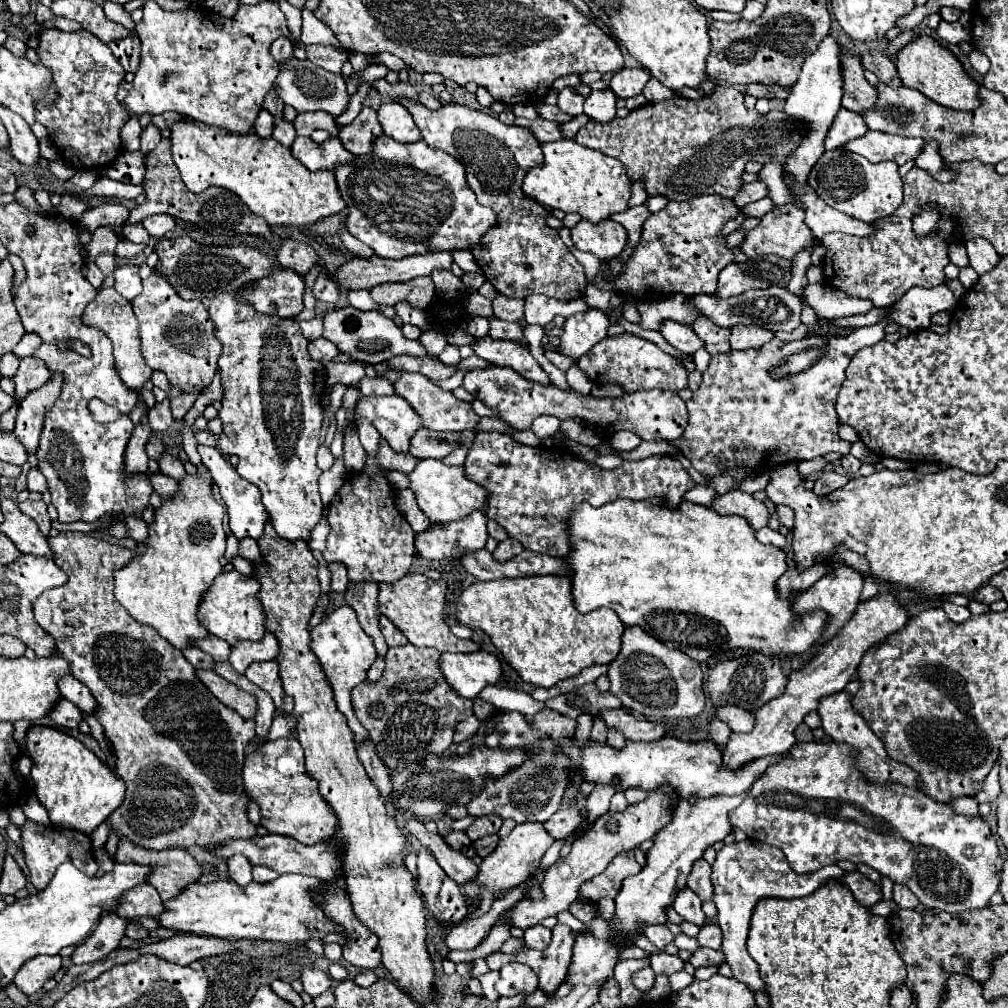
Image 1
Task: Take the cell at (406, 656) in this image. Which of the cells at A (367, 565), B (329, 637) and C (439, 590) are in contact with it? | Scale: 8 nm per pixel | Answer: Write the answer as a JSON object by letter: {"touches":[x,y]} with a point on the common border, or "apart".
{"A":"apart","B":{"touches":[355,712]},"C":{"touches":[425,646]}}

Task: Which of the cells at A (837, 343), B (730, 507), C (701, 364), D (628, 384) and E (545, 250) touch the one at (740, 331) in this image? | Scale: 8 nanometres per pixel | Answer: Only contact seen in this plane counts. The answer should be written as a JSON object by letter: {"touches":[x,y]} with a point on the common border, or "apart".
{"A":{"touches":[755,348]},"B":"apart","C":"apart","D":"apart","E":"apart"}

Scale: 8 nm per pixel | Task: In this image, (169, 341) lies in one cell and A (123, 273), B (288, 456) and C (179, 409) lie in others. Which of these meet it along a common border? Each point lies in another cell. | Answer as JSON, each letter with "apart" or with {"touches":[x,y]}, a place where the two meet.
{"A":{"touches":[140,292]},"B":{"touches":[215,337]},"C":{"touches":[191,390]}}

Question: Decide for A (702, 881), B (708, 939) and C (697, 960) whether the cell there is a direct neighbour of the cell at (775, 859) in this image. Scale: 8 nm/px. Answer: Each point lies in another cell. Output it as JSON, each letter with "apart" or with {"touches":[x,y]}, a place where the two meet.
{"A":{"touches":[711,883]},"B":{"touches":[722,933]},"C":{"touches":[723,954]}}

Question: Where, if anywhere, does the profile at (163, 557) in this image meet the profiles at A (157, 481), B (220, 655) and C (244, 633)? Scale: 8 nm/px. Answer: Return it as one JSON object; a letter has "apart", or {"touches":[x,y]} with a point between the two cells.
{"A":{"touches":[173,494]},"B":{"touches":[201,639]},"C":{"touches":[201,602]}}

